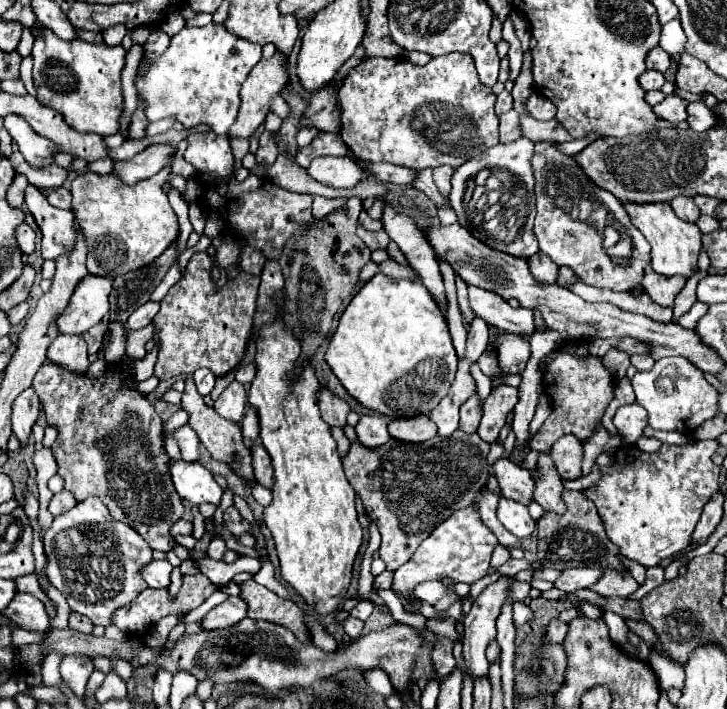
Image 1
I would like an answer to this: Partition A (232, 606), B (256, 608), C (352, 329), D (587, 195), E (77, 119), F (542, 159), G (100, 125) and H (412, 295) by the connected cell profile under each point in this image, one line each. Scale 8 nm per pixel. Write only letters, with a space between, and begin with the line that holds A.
A
B
C H
D F
E G

